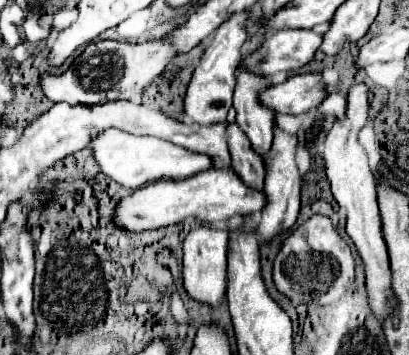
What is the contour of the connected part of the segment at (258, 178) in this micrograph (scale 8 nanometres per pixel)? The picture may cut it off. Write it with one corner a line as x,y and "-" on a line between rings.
227,124
227,142
231,152
231,168
237,172
237,176
243,178
247,186
263,190
265,188
263,160
253,152
247,136
239,130
237,124

